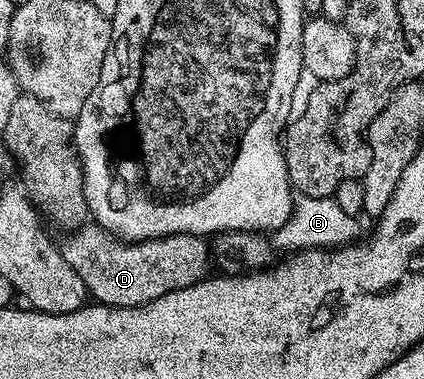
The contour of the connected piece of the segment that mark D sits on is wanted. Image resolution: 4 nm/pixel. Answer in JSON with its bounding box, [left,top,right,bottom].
[60,223,211,307]

